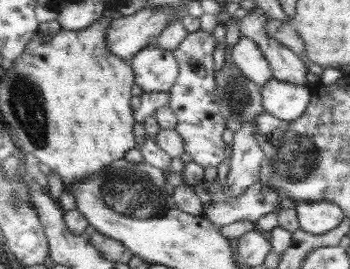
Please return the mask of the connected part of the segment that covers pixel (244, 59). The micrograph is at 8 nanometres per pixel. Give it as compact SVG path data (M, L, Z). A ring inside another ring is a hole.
M241 35L231 49L231 57L234 65L242 71L242 75L252 83L261 87L272 78L272 69L268 61L252 39Z

